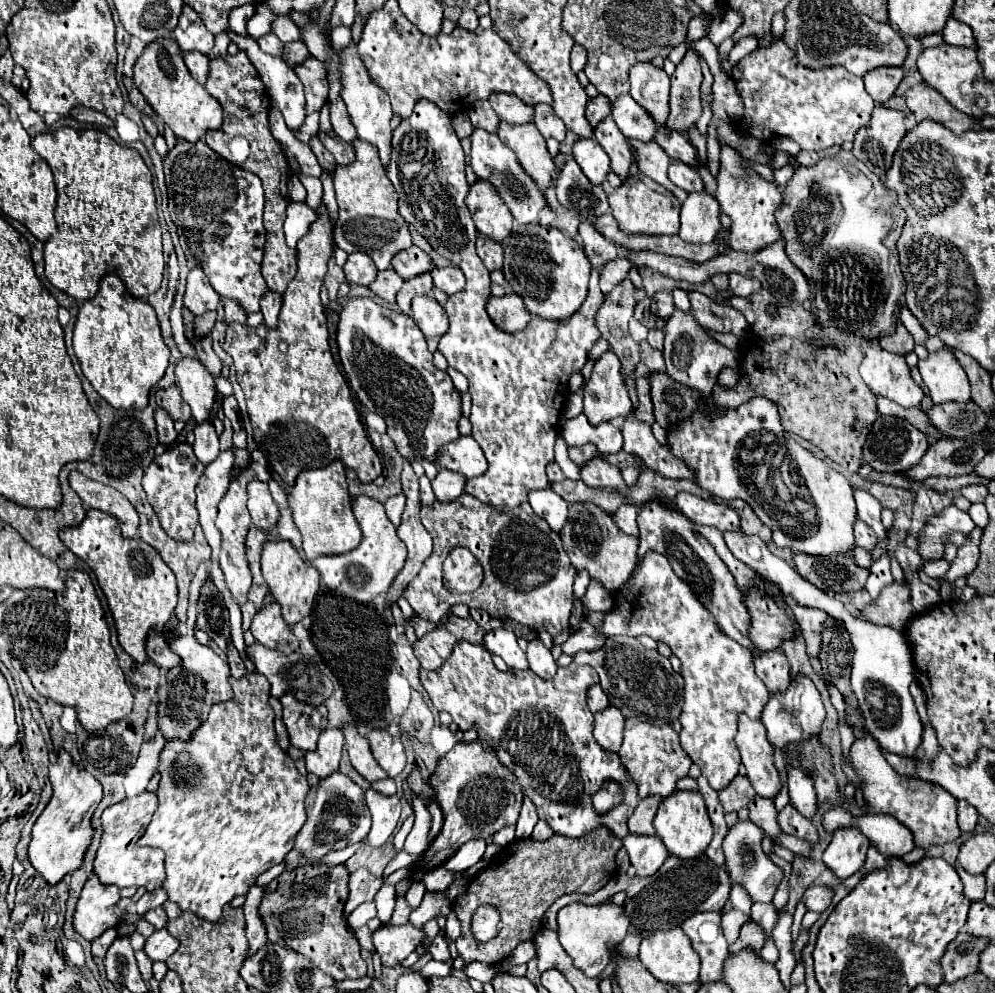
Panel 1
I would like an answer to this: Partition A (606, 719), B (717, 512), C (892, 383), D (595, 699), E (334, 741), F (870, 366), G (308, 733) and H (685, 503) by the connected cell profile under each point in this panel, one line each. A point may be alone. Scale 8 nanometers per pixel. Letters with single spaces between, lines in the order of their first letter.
A
B H
C F
D
E
G

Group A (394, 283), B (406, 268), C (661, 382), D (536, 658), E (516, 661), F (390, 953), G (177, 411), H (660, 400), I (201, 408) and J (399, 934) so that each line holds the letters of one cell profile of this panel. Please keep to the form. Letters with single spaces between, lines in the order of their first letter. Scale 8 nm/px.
A
B
C H
D
E
F J
G
I

